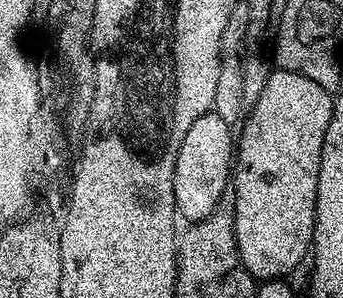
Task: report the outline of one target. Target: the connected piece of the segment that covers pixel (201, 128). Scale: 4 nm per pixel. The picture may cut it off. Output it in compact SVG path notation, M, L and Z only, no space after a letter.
M208 113L200 116L192 128L184 136L184 144L180 144L180 152L176 156L176 168L174 169L174 208L179 215L186 217L187 223L204 220L204 216L212 216L212 208L220 204L220 196L232 182L232 163L236 153L236 134L231 123L220 120L216 113Z

